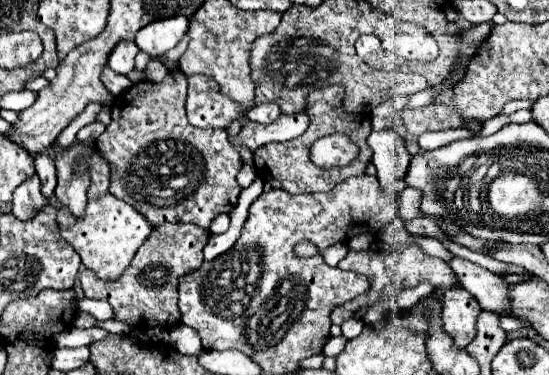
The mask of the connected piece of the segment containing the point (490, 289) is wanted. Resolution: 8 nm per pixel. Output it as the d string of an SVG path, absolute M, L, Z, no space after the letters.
M452 257L448 261L448 265L460 279L462 287L478 299L478 303L484 311L492 311L492 313L500 315L500 311L496 311L496 307L504 305L504 287L508 287L508 285L502 283L502 279L498 275L494 275L488 269L472 263L472 261L466 261L462 257Z

